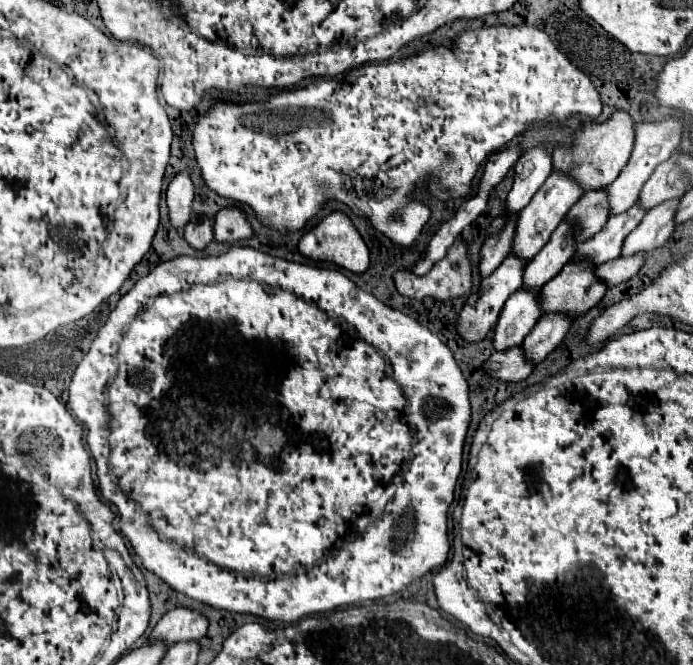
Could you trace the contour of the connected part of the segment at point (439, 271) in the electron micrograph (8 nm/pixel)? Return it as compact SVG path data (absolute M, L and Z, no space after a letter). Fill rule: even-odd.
M458 237L454 241L454 245L450 247L446 257L438 261L426 275L416 277L412 267L396 271L394 283L396 283L396 289L398 289L400 295L412 297L412 299L432 297L432 299L438 299L438 301L452 301L452 299L470 295L472 293L472 261L468 257L468 241Z

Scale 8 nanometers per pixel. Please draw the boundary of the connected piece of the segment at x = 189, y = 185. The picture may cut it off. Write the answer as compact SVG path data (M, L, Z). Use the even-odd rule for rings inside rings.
M178 173L166 189L170 221L174 227L182 229L190 221L192 199L194 199L194 183L190 179L190 173Z

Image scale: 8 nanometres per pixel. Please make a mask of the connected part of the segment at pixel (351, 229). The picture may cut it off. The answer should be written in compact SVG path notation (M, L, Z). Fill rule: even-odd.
M340 209L332 211L316 227L312 227L308 233L304 233L298 243L298 251L316 261L332 261L354 273L362 273L368 269L368 247L366 247L362 235L358 233L358 229L354 227L354 223L350 221L350 217Z

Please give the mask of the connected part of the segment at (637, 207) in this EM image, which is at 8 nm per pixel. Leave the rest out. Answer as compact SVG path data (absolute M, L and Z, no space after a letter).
M636 201L628 211L610 217L600 233L596 233L590 241L578 245L578 255L574 255L574 259L590 257L596 265L602 265L618 257L622 253L622 243L626 235L632 229L636 229L636 225L642 221L644 215L646 215L646 207L642 207L642 203Z

